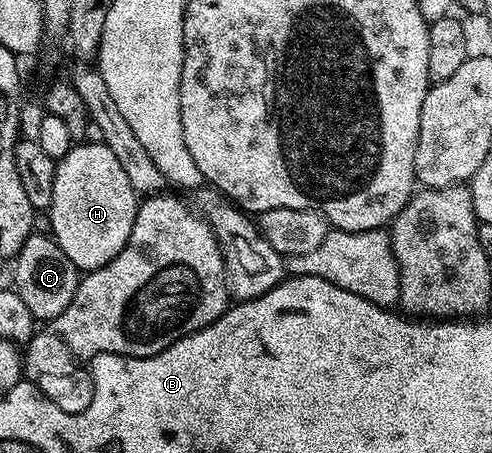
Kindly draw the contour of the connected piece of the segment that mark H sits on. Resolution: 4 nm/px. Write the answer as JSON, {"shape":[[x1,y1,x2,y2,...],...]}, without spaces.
{"shape":[[79,141,72,146,69,153,55,164,53,177,53,201,49,208,51,215,50,234,56,245,64,251,69,261,78,267,80,272,86,273,113,261,121,249,129,241,133,233,135,218,139,212,140,196,133,189,129,177,125,177,125,169,121,169,121,161,102,141]]}

